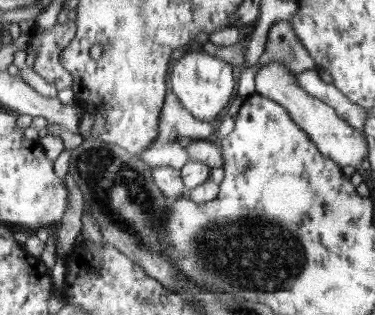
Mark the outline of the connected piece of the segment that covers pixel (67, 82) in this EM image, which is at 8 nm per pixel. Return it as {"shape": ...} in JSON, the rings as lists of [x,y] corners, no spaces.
{"shape":[[[67,20],[52,28],[31,33],[29,50],[34,50],[37,55],[34,62],[34,70],[45,79],[47,83],[55,86],[57,91],[72,88],[74,84],[73,75],[62,66],[61,50],[69,44],[76,35],[77,26],[75,21]]]}

